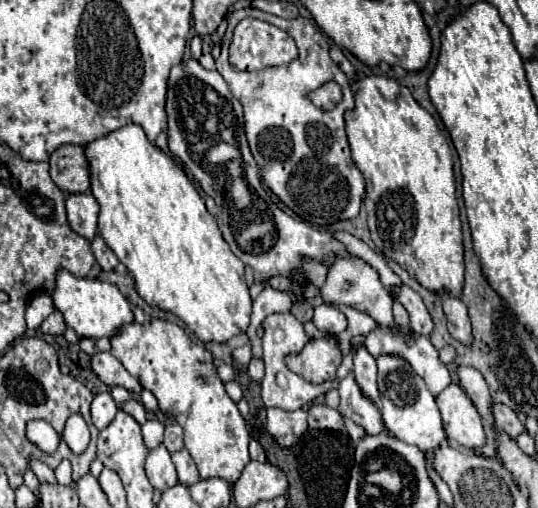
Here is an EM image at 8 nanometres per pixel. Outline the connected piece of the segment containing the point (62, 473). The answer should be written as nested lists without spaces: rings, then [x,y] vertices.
[[[64,459],[58,467],[56,467],[56,479],[60,485],[72,485],[72,467],[70,467],[70,461]]]

